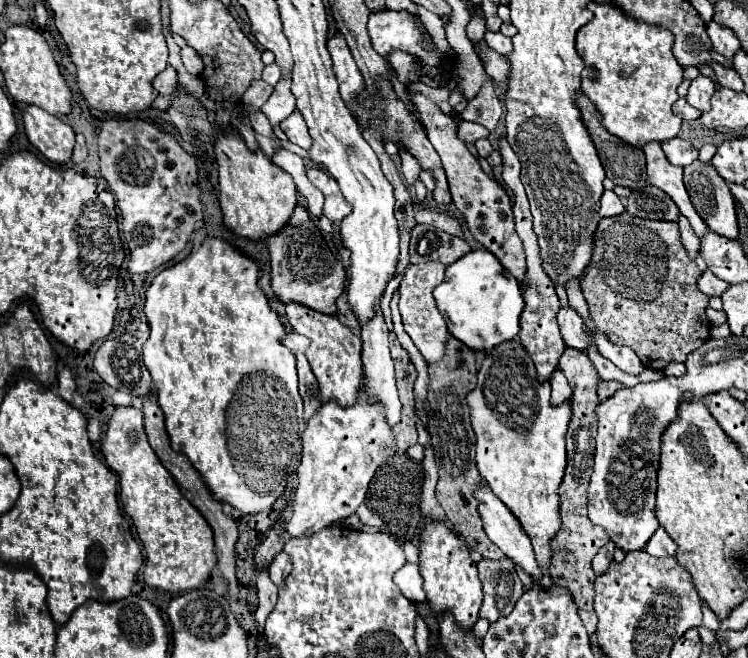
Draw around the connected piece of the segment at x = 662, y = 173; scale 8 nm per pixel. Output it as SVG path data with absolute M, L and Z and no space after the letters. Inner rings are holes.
M655 141L645 143L643 153L647 159L647 169L645 169L647 171L647 183L665 191L675 201L681 215L689 219L697 237L703 237L703 233L707 231L707 225L703 225L703 219L695 213L695 209L691 205L691 199L689 199L687 189L683 185L683 169L671 165L667 161L661 145Z

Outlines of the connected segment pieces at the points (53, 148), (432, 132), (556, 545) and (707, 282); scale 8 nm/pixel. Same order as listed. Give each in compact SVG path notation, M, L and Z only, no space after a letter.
M27 107L23 111L23 123L31 145L35 145L45 159L55 165L65 165L71 159L75 133L67 123L39 107Z
M407 91L407 95L409 95L409 101L413 103L415 111L419 113L419 121L425 127L427 139L431 141L431 145L435 147L435 151L439 153L439 157L443 161L443 169L445 169L445 175L449 181L453 203L463 213L471 235L499 259L503 269L509 275L513 275L519 285L523 285L525 271L527 271L525 253L523 253L521 239L515 231L513 209L511 209L511 199L509 199L507 191L481 169L479 161L469 153L467 145L457 137L457 123L455 123L453 115L443 113L439 109L439 105L435 105L427 95L421 95L415 91Z
M565 349L565 353L561 355L559 361L559 369L563 371L563 375L567 377L571 389L573 389L573 399L571 399L571 423L565 435L565 447L567 447L567 469L565 469L565 477L563 483L559 487L559 495L561 495L561 529L555 537L555 541L551 541L551 547L555 549L555 557L551 561L551 577L555 585L567 585L571 589L571 595L575 599L575 605L579 609L593 609L593 597L595 597L595 589L593 589L593 581L595 581L595 573L591 569L591 561L597 555L597 551L609 543L609 537L603 529L595 527L589 517L587 517L587 481L591 477L591 461L595 455L595 425L597 425L597 417L595 417L595 407L599 405L599 397L597 397L597 371L593 367L593 363L589 361L589 357L585 353L575 353L573 349Z
M707 269L707 271L701 275L701 279L699 279L699 289L701 289L707 297L721 297L721 295L727 291L727 287L729 287L729 283L717 279L709 269Z

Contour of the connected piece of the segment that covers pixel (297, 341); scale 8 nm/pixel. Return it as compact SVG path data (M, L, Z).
M287 333L281 341L283 341L283 345L289 347L293 353L297 353L297 351L305 353L305 351L307 351L307 345L309 345L307 337L303 337L303 335L299 335L299 333Z

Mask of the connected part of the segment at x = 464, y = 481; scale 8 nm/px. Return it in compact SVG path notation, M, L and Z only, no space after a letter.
M447 337L445 355L439 363L429 363L429 433L431 445L435 453L435 463L439 467L439 481L435 489L435 497L447 513L447 521L453 525L455 531L463 535L467 545L477 551L485 559L503 559L503 551L497 545L491 545L489 537L483 533L483 525L479 521L477 503L471 495L471 489L483 481L479 471L475 469L475 435L469 421L469 407L467 407L467 393L477 385L477 365L475 353L467 349L455 337Z

